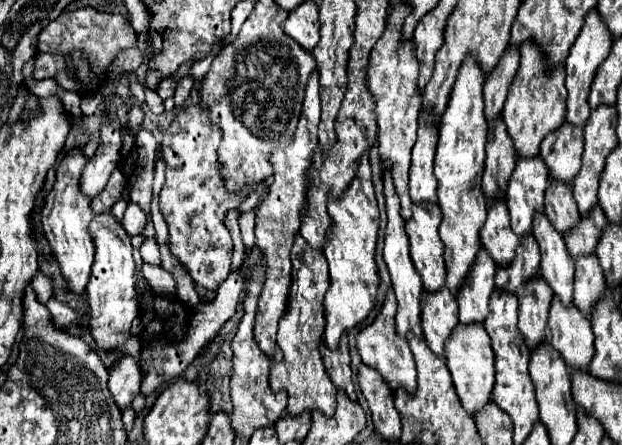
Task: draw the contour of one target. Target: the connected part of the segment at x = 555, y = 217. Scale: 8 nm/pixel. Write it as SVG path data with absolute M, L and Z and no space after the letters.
M548 185L544 211L546 211L546 217L560 233L574 227L580 219L578 207L574 205L572 189L566 189L566 185Z

